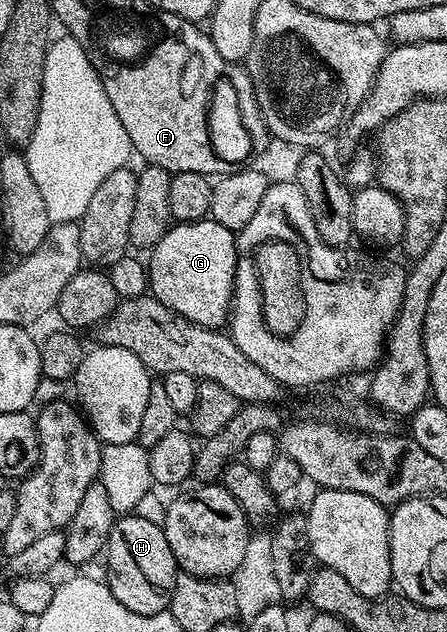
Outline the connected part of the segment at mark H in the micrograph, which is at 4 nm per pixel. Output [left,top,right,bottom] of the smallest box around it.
[105,514,181,615]

